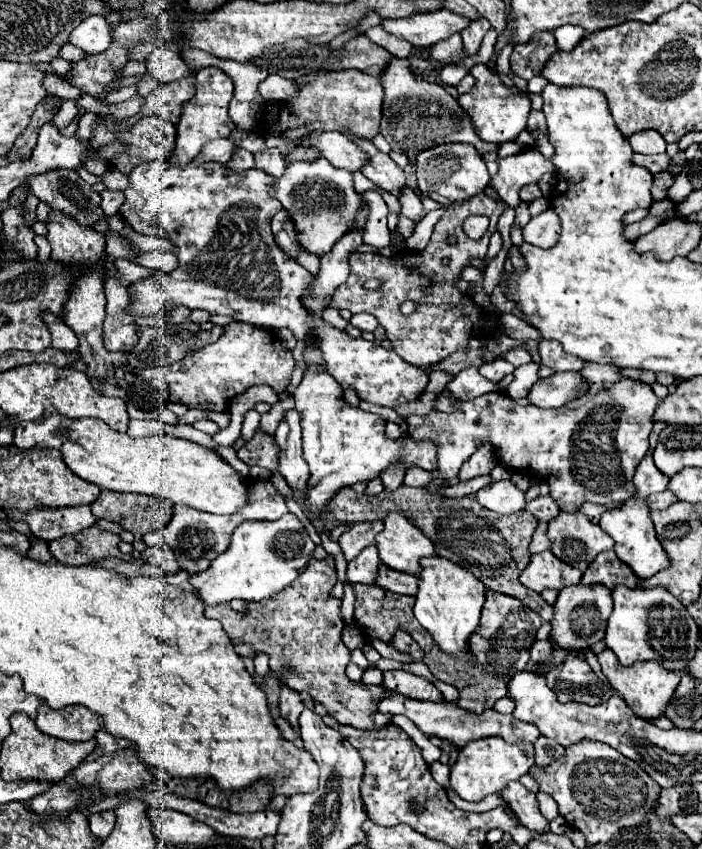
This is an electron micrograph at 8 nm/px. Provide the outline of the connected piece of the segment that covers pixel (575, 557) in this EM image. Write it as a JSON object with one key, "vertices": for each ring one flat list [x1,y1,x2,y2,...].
{"vertices":[[562,511,548,523,546,535,552,541,552,553,580,571,586,571,598,553,614,547,614,539,582,513]]}

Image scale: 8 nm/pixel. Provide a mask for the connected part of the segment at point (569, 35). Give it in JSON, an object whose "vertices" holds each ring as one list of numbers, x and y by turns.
{"vertices":[[562,25,554,31,554,35,556,35,556,41,558,41,558,49,560,51,570,51,582,41,584,29,578,27,578,25]]}

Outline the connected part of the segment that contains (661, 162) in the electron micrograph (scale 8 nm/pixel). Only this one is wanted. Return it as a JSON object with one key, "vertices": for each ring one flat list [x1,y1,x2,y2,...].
{"vertices":[[634,155,632,157,632,163,634,165,638,165,638,167,644,167,644,169,648,169,650,173,658,173,658,171,666,171,668,169,668,165,670,165,670,159,668,159,668,155]]}

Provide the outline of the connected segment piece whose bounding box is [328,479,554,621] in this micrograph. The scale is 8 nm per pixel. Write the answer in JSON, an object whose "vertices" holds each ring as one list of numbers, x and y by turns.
{"vertices":[[432,479,426,487,398,487,396,491,382,491,380,495,368,497,354,493,350,487,346,491,340,491,332,501,328,511,342,523,358,523,358,521,376,521,384,519,390,511,396,511,404,517,408,517,432,543,440,557,446,557,454,561,460,567,472,569,474,575,492,591,516,597,526,603,532,611,536,611,542,621,554,619,554,609,540,597,540,593,530,591,524,587,518,577,522,569,530,563,530,539,536,531,536,517,527,511,519,511,512,515,496,515,488,509,484,509,474,497,462,497,462,499,442,499,440,487,444,487,444,479]]}

